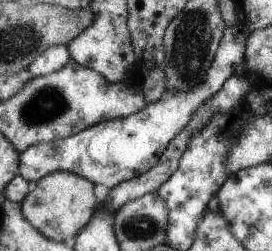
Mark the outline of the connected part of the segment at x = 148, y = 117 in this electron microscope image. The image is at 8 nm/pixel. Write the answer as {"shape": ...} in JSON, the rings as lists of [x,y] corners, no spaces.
{"shape":[[[240,21],[232,27],[226,26],[206,77],[192,91],[167,93],[128,117],[106,120],[61,140],[30,146],[19,153],[17,173],[34,184],[49,173],[67,171],[109,188],[142,175],[159,160],[162,152],[174,136],[186,127],[202,102],[222,89],[238,65],[244,65],[246,40],[250,34],[251,31]]]}

